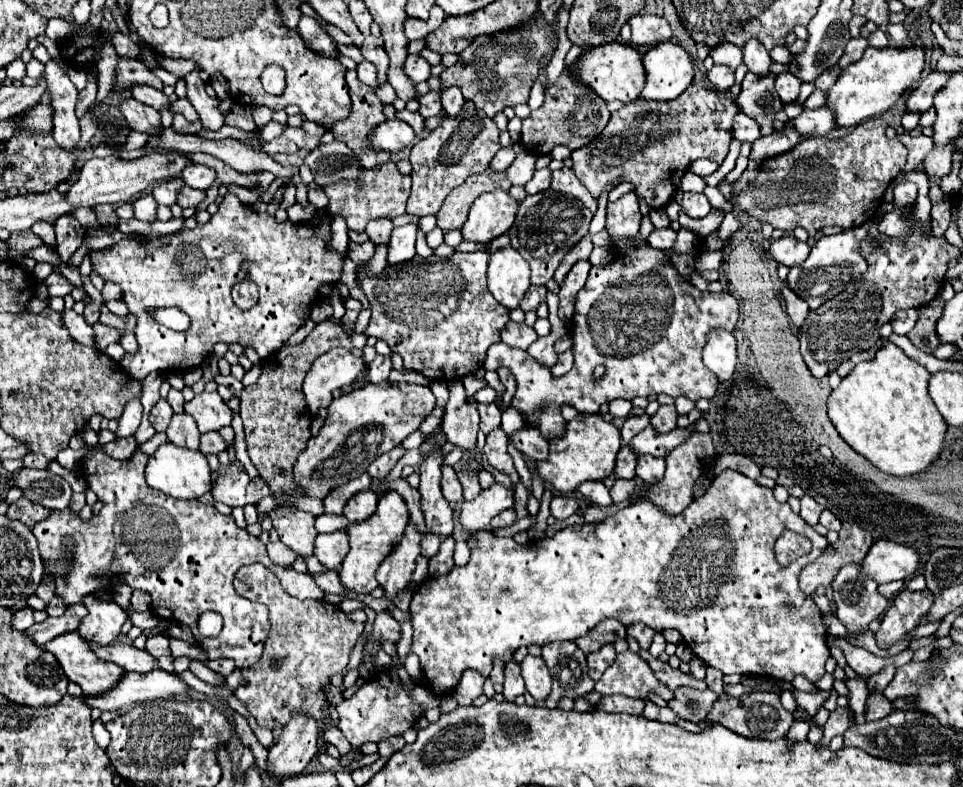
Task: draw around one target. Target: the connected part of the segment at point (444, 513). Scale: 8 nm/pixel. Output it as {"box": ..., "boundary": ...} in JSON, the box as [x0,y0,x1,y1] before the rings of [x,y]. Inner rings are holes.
{"box":[419,449,453,537],"boundary":[[[437,449],[431,451],[427,455],[427,459],[421,461],[419,475],[421,475],[421,485],[419,485],[421,511],[425,515],[427,533],[441,535],[441,537],[453,535],[453,519],[451,519],[453,509],[445,501],[441,487],[439,487],[441,455],[439,455]]]}

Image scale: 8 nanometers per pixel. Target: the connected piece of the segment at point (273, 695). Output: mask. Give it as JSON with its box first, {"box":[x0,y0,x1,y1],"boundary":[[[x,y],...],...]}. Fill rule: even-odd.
{"box":[233,563,363,729],"boundary":[[[261,563],[241,567],[235,573],[233,587],[239,595],[267,605],[271,619],[271,631],[261,659],[253,667],[241,671],[245,683],[235,691],[239,701],[243,701],[257,723],[267,729],[281,729],[291,719],[293,709],[313,715],[319,729],[323,727],[325,709],[325,725],[331,727],[323,685],[329,683],[329,675],[341,673],[347,667],[349,651],[363,633],[363,623],[351,621],[337,605],[327,601],[299,601],[291,597],[281,587],[275,573]]]}

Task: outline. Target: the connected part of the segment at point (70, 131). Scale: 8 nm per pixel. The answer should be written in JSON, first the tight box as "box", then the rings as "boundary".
{"box":[45,59,79,151],"boundary":[[[49,59],[45,65],[45,79],[49,81],[49,93],[51,93],[51,105],[53,105],[53,137],[55,141],[67,149],[73,151],[75,143],[79,141],[79,119],[75,115],[75,103],[77,103],[77,89],[69,81],[63,67],[59,67],[57,59]]]}

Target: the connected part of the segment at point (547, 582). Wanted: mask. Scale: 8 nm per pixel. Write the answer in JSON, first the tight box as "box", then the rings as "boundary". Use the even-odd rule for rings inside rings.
{"box":[337,471,829,747],"boundary":[[[723,471],[719,477],[715,477],[715,481],[711,483],[711,487],[705,491],[705,495],[701,495],[699,499],[695,499],[681,515],[677,517],[667,517],[663,511],[659,511],[653,503],[649,501],[635,501],[633,505],[617,511],[615,515],[607,517],[603,523],[591,523],[591,525],[583,525],[583,527],[565,527],[563,531],[555,533],[555,537],[545,537],[545,539],[533,539],[525,545],[517,545],[511,537],[495,537],[491,535],[489,531],[477,531],[475,535],[475,541],[477,541],[477,547],[471,549],[471,559],[465,567],[453,567],[447,575],[441,575],[441,577],[427,577],[413,593],[413,599],[411,599],[411,623],[413,623],[413,643],[411,643],[411,651],[419,657],[419,665],[421,665],[421,681],[417,679],[411,679],[409,683],[403,683],[403,681],[395,681],[391,671],[387,669],[381,669],[377,671],[369,681],[365,681],[357,693],[347,699],[347,701],[341,701],[337,705],[337,711],[339,711],[339,729],[341,733],[349,739],[349,743],[353,747],[359,747],[367,741],[383,741],[383,739],[389,739],[389,737],[397,737],[397,735],[403,735],[407,729],[411,729],[419,717],[423,717],[423,707],[413,701],[409,697],[409,691],[417,685],[423,685],[427,689],[431,689],[435,695],[447,695],[451,693],[457,683],[461,681],[461,675],[467,671],[467,669],[473,669],[473,671],[479,671],[483,677],[489,677],[489,671],[493,669],[493,659],[495,657],[501,657],[503,661],[509,661],[513,657],[513,653],[519,649],[519,647],[529,647],[529,645],[547,645],[547,643],[553,643],[553,641],[575,641],[577,637],[583,637],[585,633],[589,633],[599,621],[603,619],[617,619],[621,621],[625,627],[629,625],[635,625],[635,623],[645,623],[649,627],[653,627],[655,631],[661,631],[661,629],[677,629],[683,637],[683,641],[689,645],[689,649],[699,657],[703,659],[709,667],[717,667],[721,669],[723,673],[741,673],[741,675],[759,675],[763,679],[781,679],[781,681],[791,681],[795,675],[805,675],[807,679],[811,681],[817,681],[823,673],[825,673],[825,661],[829,659],[829,647],[827,647],[827,629],[823,625],[823,613],[819,611],[819,607],[813,603],[813,599],[809,595],[805,595],[801,589],[799,589],[799,573],[805,565],[813,563],[823,551],[825,547],[829,545],[825,537],[817,535],[817,531],[807,525],[797,513],[791,511],[789,503],[779,503],[775,497],[773,497],[773,489],[765,489],[761,485],[757,485],[753,479],[737,473],[737,471]],[[789,529],[789,531],[797,531],[799,535],[807,537],[813,547],[811,547],[811,553],[801,557],[799,561],[791,563],[788,567],[781,567],[775,557],[774,547],[775,541],[781,537],[781,533]]]}

